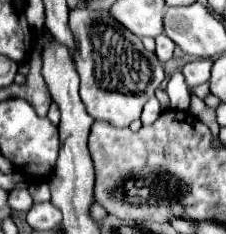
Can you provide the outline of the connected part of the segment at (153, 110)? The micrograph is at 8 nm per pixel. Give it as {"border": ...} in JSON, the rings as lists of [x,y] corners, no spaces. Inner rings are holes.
{"border":[[[153,97],[153,99],[145,105],[145,109],[143,109],[141,123],[143,123],[143,125],[151,125],[159,115],[161,115],[161,107],[159,107],[159,101]]]}

